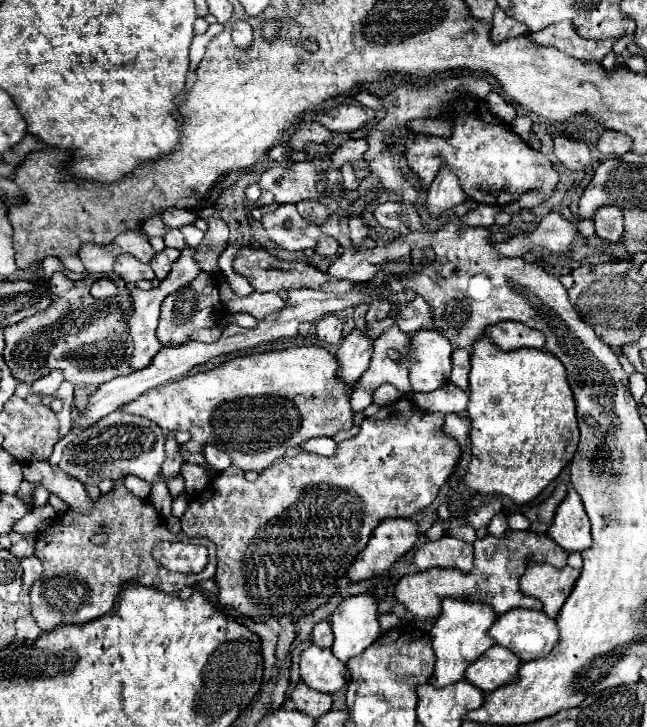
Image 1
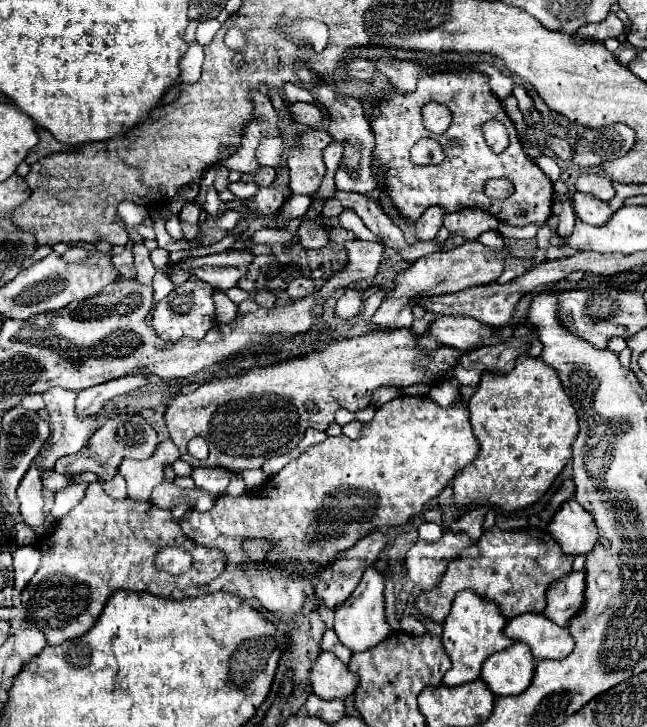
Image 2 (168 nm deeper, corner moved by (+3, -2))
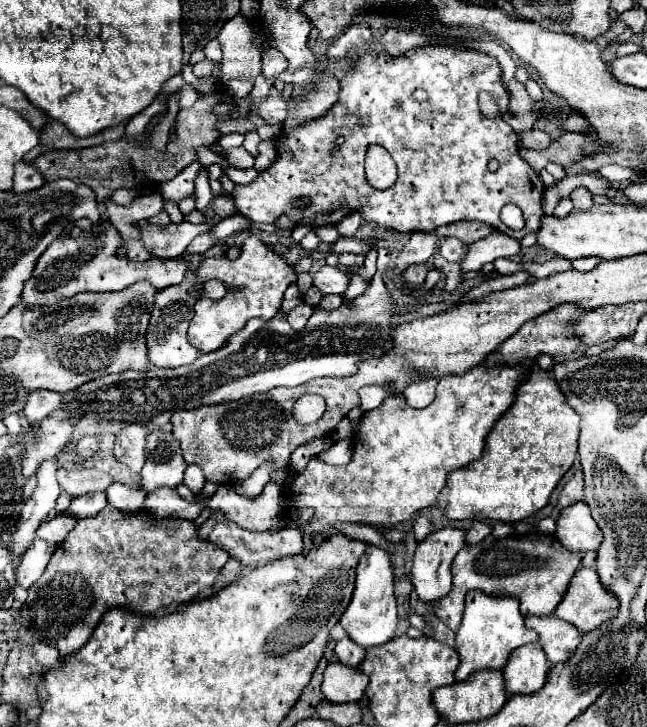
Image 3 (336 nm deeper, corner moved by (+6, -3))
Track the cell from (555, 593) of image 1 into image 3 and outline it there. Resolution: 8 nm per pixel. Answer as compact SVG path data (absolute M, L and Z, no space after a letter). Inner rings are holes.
M582 567L574 575L554 615L578 627L584 635L618 615L618 599L610 591L602 589L596 569Z

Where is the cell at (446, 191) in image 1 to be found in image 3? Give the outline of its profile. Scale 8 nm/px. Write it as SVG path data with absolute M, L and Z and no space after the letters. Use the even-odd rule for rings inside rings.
M422 231L412 233L410 241L404 245L404 249L396 257L394 275L404 273L410 265L428 263L436 253L436 249L438 249L438 237L434 233L422 233Z

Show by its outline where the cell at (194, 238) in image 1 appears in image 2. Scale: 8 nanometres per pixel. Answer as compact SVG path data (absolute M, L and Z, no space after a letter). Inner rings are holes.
M187 202L185 206L183 206L183 210L179 212L179 220L181 220L181 224L197 224L199 222L199 208L193 204L193 202Z

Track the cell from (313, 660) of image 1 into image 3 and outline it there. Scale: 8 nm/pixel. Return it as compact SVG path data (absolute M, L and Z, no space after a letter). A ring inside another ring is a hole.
M334 661L324 673L322 693L332 703L354 703L364 697L368 683L366 673Z

